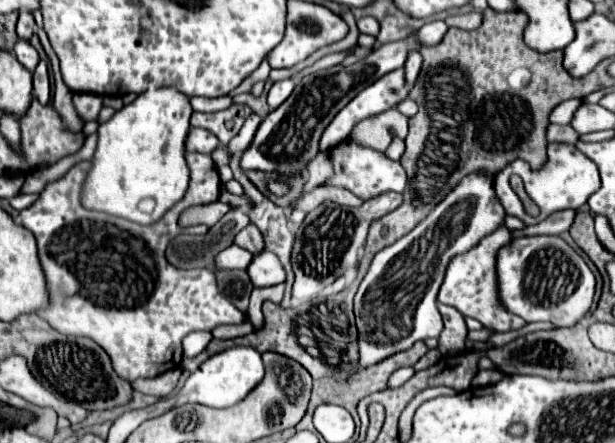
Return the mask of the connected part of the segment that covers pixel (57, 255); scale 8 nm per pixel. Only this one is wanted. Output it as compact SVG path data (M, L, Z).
M186 154L186 164L188 164L188 168L190 168L190 184L188 184L188 190L186 190L186 196L178 202L178 204L174 204L174 208L170 208L170 212L166 212L166 216L162 216L162 220L158 220L158 222L154 222L154 224L148 224L148 226L140 226L140 224L134 224L134 222L130 222L130 220L122 220L122 218L118 218L118 216L110 216L110 214L106 214L106 212L90 212L90 210L86 210L86 208L82 208L82 202L80 202L80 192L82 192L82 180L86 180L86 172L90 172L90 160L88 162L78 162L74 168L70 168L68 170L68 174L64 176L64 178L60 178L58 182L52 182L52 184L48 184L46 188L44 188L44 192L40 192L40 198L30 206L30 208L26 208L26 210L22 210L20 212L20 218L22 218L22 226L24 228L28 228L32 234L34 234L34 238L36 238L36 244L38 244L38 258L40 258L40 264L42 264L42 268L44 268L44 276L46 276L46 284L48 284L48 292L50 292L50 304L46 304L46 308L40 308L38 312L34 312L34 314L38 314L38 316L42 316L42 320L46 320L54 330L58 330L58 332L62 332L62 334L66 334L66 336L86 336L86 338L90 338L90 340L96 340L96 344L98 346L102 346L104 348L104 352L110 356L110 360L112 360L112 366L114 366L114 370L118 372L118 376L122 376L124 380L128 380L128 382L132 382L132 380L136 380L136 378L154 378L154 376L158 376L158 374L162 374L162 372L168 372L168 370L174 370L174 368L180 368L180 360L182 360L182 338L186 336L186 334L190 334L190 332L194 332L194 330L214 330L216 326L220 326L220 324L240 324L242 320L244 320L244 316L242 316L242 312L216 288L216 278L214 278L214 272L210 272L210 270L180 270L180 268L174 268L172 264L168 264L168 260L166 260L166 256L164 256L164 250L166 250L166 246L168 246L168 242L174 238L174 236L178 236L178 234L206 234L206 230L208 230L208 226L190 226L190 228L180 228L178 226L178 216L180 216L180 212L184 210L184 208L188 208L188 206L196 206L196 204L210 204L210 202L216 202L218 200L218 196L220 196L220 176L218 176L218 170L216 170L216 164L214 164L214 160L208 156L208 154Z

